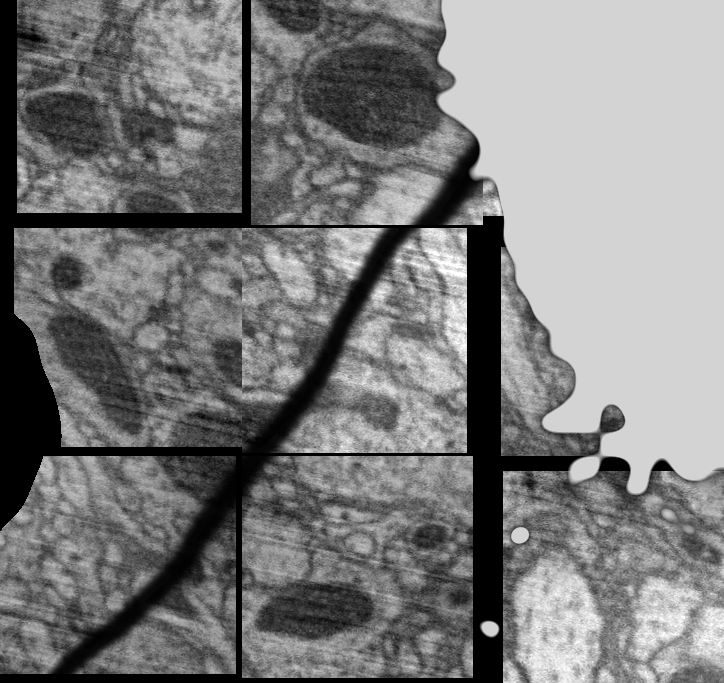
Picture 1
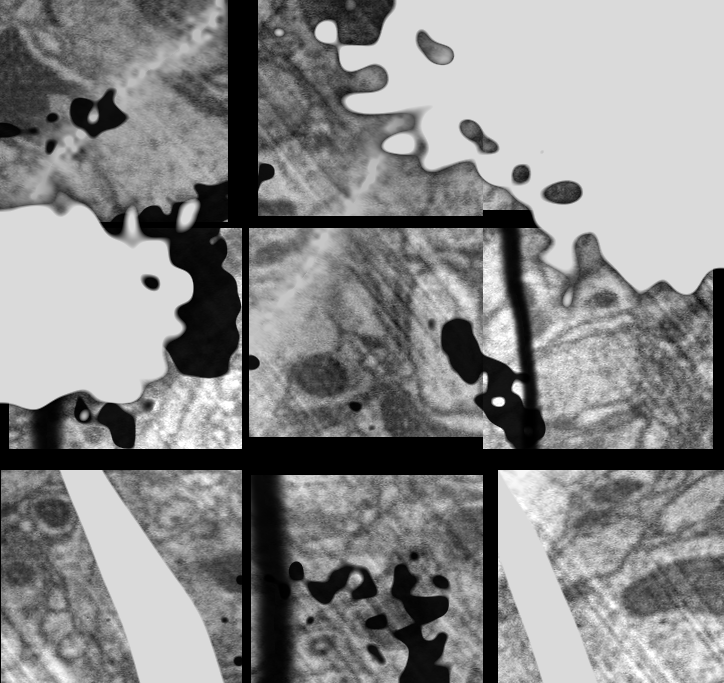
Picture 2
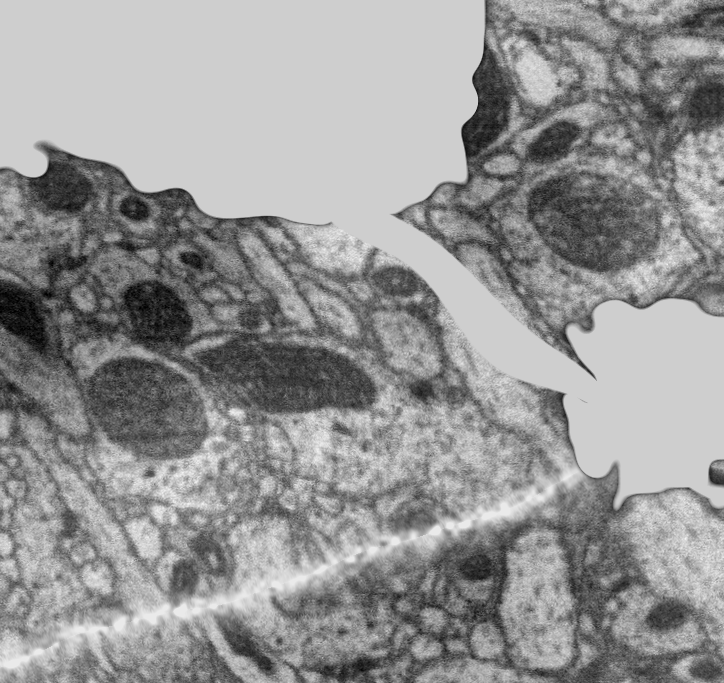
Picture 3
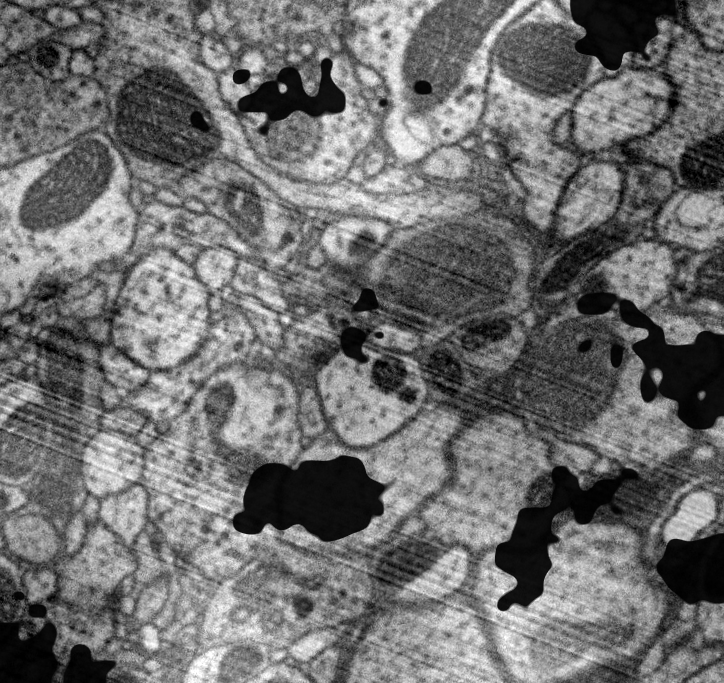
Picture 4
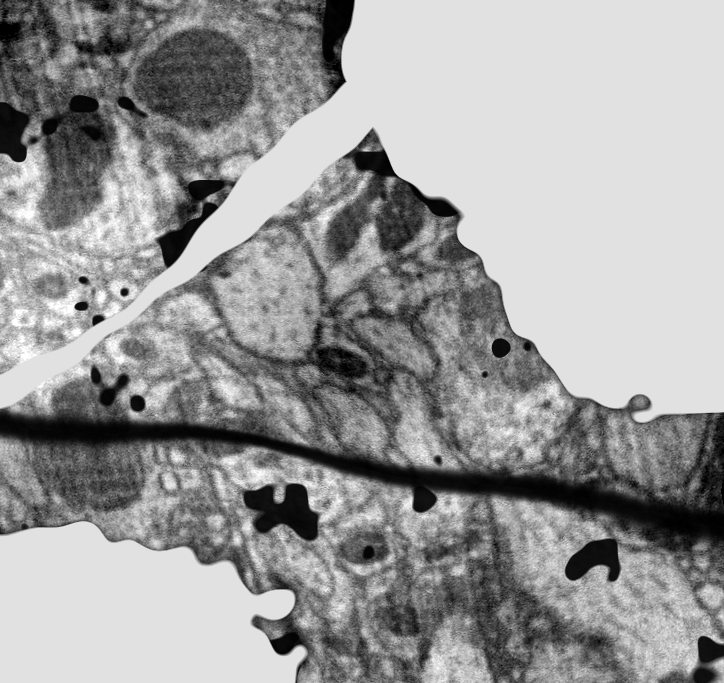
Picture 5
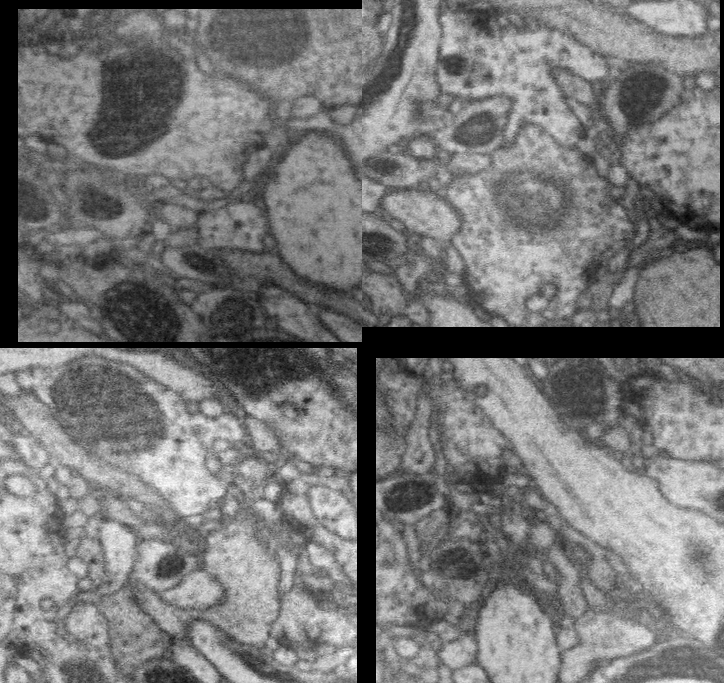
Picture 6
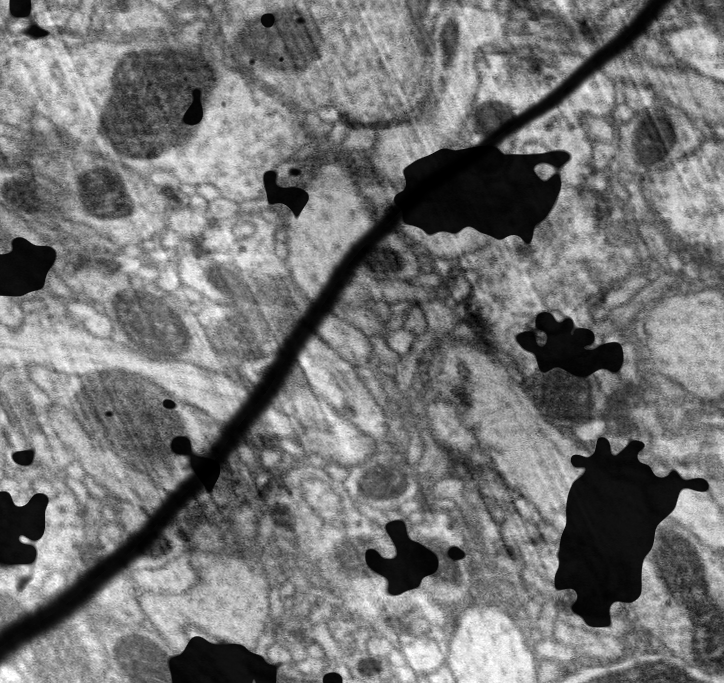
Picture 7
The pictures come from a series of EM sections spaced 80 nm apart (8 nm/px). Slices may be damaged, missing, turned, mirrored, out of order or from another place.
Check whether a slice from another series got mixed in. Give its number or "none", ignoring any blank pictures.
4

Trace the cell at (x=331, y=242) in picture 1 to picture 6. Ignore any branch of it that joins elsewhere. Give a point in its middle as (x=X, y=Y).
(x=316, y=206)

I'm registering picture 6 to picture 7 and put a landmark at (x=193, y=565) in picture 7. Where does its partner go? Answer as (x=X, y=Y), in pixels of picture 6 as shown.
(x=206, y=578)

